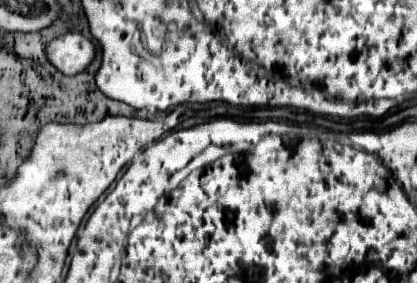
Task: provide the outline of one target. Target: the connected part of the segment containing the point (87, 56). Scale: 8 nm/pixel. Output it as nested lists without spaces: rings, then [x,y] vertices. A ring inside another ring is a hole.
[[[69,31],[55,37],[45,49],[47,61],[65,75],[75,75],[87,67],[95,57],[93,43],[81,33]]]

